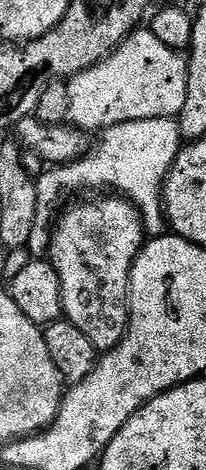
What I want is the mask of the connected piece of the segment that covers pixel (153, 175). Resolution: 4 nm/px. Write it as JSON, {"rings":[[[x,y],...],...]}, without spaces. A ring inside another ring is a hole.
{"rings":[[[146,118],[138,122],[122,122],[113,128],[104,129],[100,140],[89,147],[81,160],[73,164],[52,166],[36,180],[38,190],[38,214],[36,229],[30,234],[27,251],[40,258],[47,253],[49,229],[54,224],[52,207],[60,200],[60,192],[80,192],[83,188],[113,188],[113,193],[123,194],[136,205],[140,219],[144,221],[145,237],[155,238],[169,231],[168,217],[164,215],[162,189],[168,171],[174,166],[182,147],[180,125],[175,119]]]}

